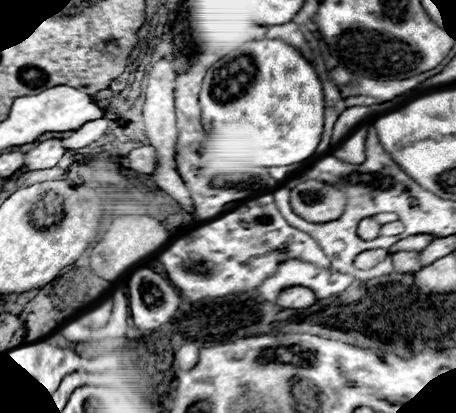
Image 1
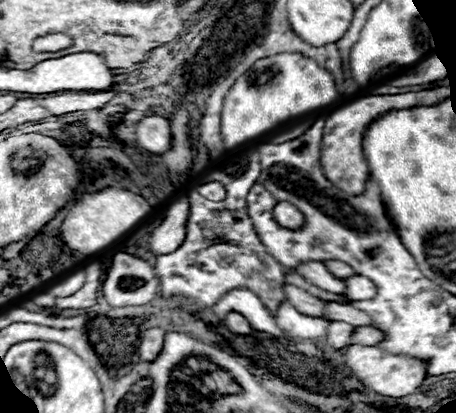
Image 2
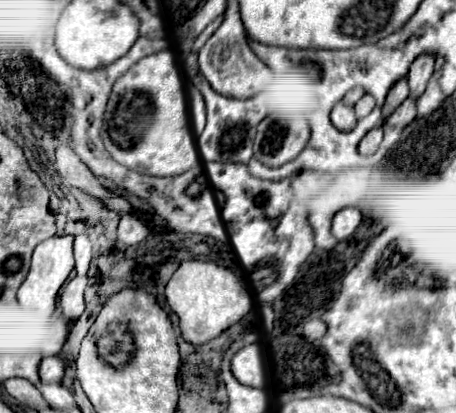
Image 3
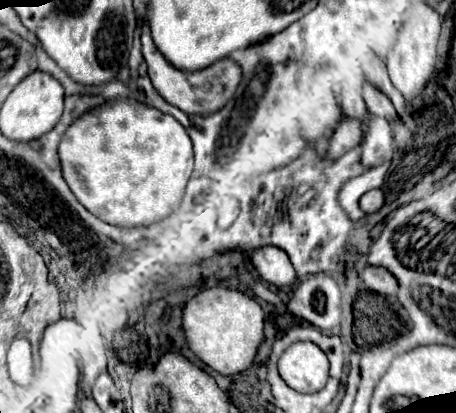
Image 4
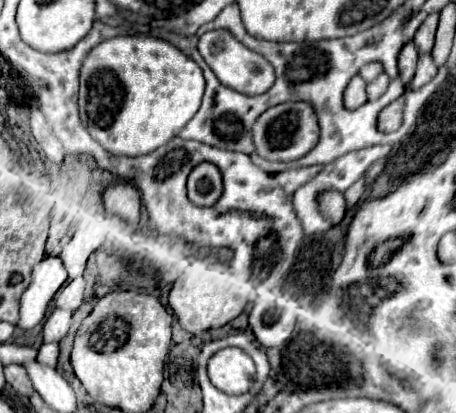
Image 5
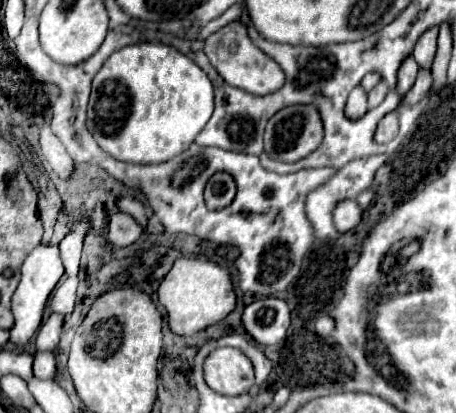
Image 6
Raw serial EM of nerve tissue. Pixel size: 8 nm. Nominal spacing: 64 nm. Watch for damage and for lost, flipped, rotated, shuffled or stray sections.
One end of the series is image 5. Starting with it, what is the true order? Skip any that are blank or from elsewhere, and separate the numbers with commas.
5, 6, 3, 1, 2, 4

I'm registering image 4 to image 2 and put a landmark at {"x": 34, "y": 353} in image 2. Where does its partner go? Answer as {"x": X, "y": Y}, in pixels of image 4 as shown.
{"x": 380, "y": 412}

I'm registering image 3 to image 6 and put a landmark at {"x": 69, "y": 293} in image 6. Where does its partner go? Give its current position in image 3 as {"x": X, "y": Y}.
{"x": 81, "y": 288}

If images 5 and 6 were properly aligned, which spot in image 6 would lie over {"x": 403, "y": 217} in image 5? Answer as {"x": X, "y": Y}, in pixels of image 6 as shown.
{"x": 417, "y": 219}

